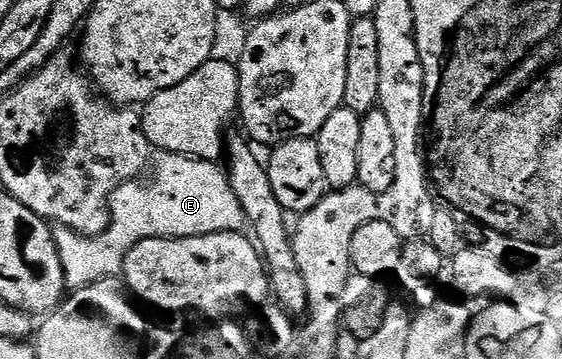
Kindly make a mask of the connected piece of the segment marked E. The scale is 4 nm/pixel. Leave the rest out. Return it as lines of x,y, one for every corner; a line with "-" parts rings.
158,153
152,159
153,171
151,179
132,179
115,189
110,198
110,224
104,233
81,235
71,227
58,225
53,228
66,285
71,292
121,276
128,249
145,239
179,239
220,231
241,232
247,226
244,209
240,201
236,201
236,193
232,193
230,178
217,162
194,159
190,155

